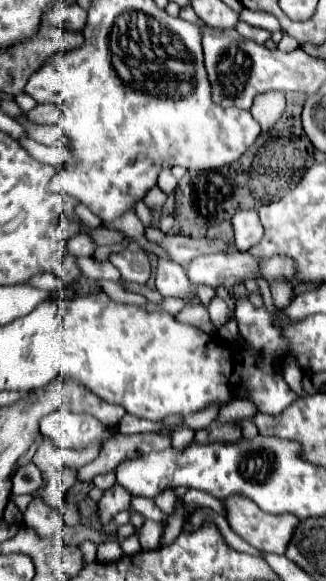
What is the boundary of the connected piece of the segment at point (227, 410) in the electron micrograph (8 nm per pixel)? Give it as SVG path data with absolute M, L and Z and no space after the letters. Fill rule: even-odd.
M234 399L232 403L224 405L218 411L216 423L228 423L230 419L232 421L240 421L244 417L252 417L252 413L256 413L256 407L250 401L246 401L246 399Z

